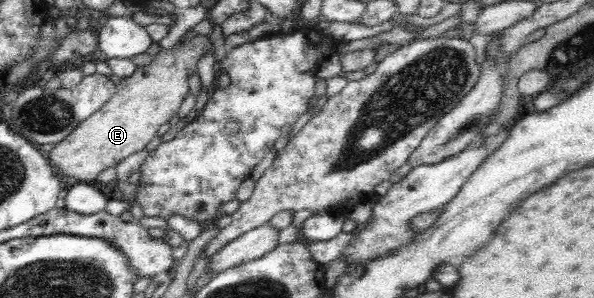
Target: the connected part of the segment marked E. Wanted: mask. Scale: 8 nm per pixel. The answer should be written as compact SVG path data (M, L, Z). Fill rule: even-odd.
M185 33L173 48L169 50L161 48L151 63L137 66L129 77L115 79L116 92L113 97L99 111L85 119L63 141L56 143L54 149L50 151L48 160L55 170L63 176L71 175L80 182L91 183L104 169L116 167L121 160L145 149L155 136L167 128L169 121L178 115L182 101L189 95L189 80L193 74L198 73L199 61L209 53L215 55L215 47L209 36L205 36L204 33L197 34L197 36L187 38Z

